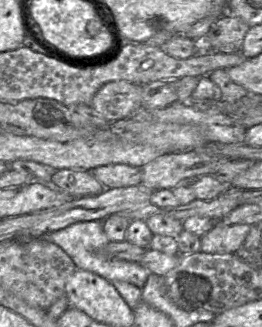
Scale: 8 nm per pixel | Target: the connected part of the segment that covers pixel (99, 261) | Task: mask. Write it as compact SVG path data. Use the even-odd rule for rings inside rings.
M101 221L77 222L64 229L45 234L39 239L58 245L72 259L77 269L92 272L110 282L123 281L142 290L151 274L139 263L111 259L107 256L106 245L110 241Z

